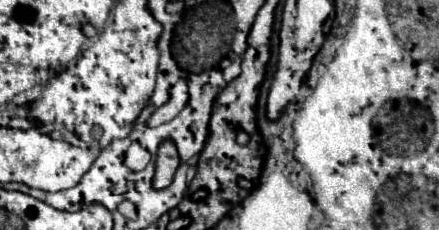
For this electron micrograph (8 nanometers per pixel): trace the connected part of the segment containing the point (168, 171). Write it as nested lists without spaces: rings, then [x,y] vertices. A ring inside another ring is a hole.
[[[165,141],[161,143],[159,151],[157,151],[157,157],[155,157],[155,177],[153,177],[153,187],[155,189],[165,189],[173,183],[173,175],[179,167],[181,159],[179,159],[179,153],[175,149],[175,145],[171,141]]]

